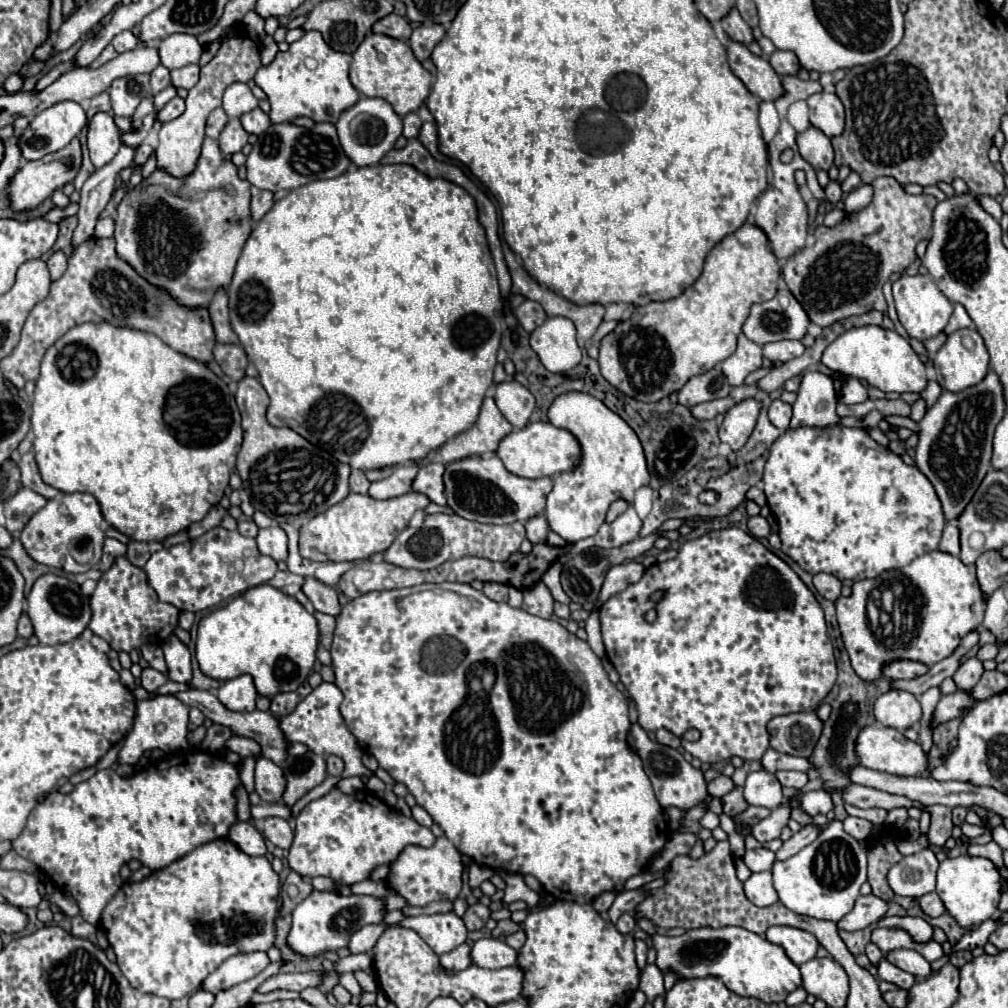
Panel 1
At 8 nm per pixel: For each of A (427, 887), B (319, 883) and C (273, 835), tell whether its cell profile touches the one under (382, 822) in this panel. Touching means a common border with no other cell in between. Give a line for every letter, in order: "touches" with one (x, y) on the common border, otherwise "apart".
A: touches (413, 844)
B: touches (327, 876)
C: touches (293, 836)

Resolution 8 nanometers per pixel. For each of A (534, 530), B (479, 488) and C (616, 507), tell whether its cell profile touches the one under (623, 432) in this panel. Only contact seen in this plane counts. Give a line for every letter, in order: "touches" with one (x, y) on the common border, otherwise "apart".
A: touches (546, 520)
B: touches (548, 494)
C: touches (612, 502)

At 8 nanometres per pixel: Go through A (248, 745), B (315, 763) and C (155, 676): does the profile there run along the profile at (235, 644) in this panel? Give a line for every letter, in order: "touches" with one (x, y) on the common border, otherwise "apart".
A: apart
B: apart
C: apart

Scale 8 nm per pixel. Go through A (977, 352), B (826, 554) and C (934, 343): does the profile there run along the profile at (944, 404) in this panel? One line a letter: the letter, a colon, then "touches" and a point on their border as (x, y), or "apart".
A: touches (967, 386)
B: touches (934, 490)
C: apart

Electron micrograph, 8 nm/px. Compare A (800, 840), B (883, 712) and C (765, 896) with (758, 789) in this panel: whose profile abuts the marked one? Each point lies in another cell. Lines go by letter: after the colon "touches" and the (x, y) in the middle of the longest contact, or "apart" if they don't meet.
A: apart
B: apart
C: apart

